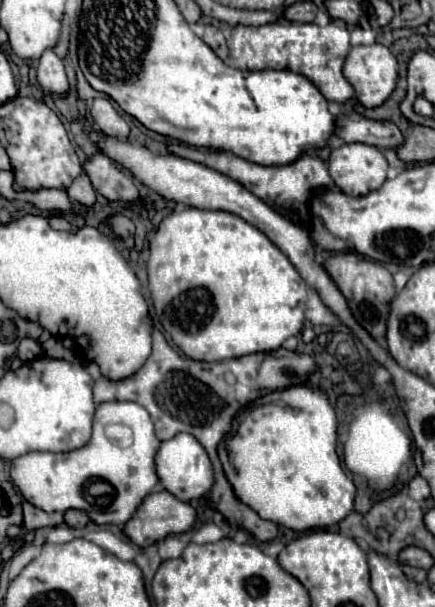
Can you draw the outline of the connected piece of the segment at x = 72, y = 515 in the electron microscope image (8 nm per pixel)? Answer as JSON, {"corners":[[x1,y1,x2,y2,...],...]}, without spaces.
{"corners":[[67,510,65,512,65,524,71,528,85,528,87,522,89,522,89,518,81,510]]}

